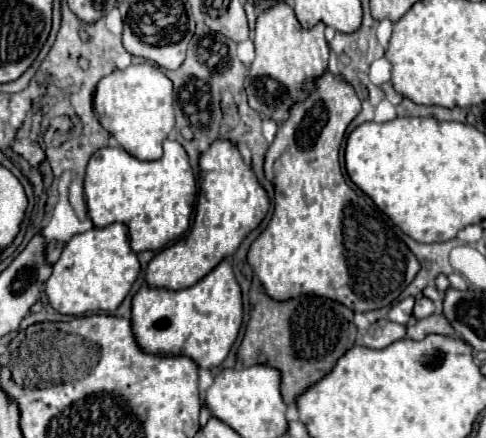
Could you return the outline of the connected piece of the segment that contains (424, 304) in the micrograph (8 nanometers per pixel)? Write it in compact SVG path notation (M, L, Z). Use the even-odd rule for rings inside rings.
M419 297L419 299L415 301L415 309L413 309L413 317L415 317L415 319L423 319L423 317L429 317L429 315L433 315L433 313L435 313L435 305L433 305L431 299Z

